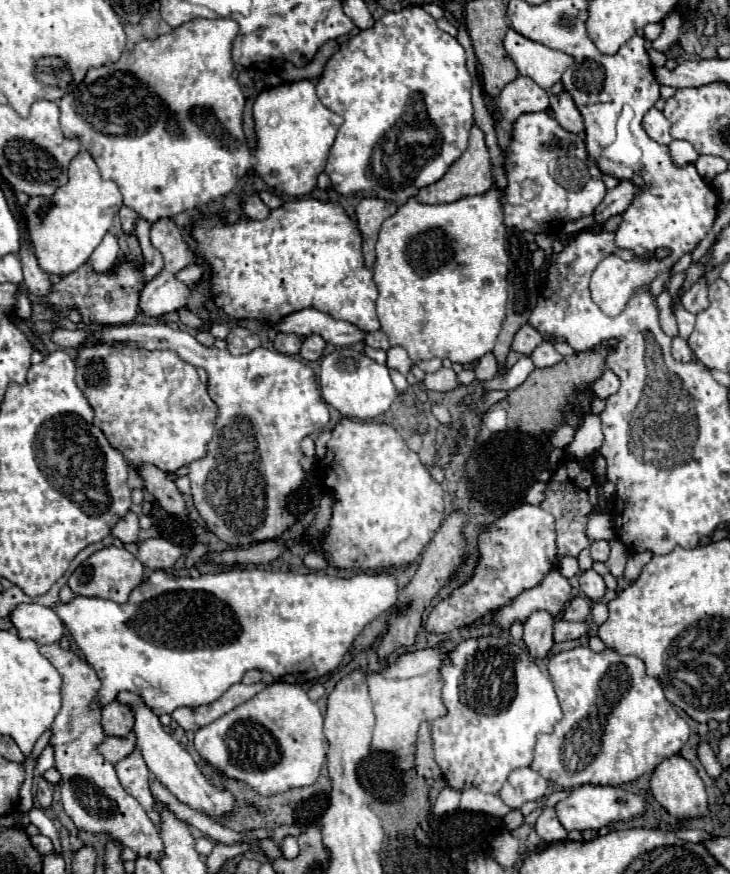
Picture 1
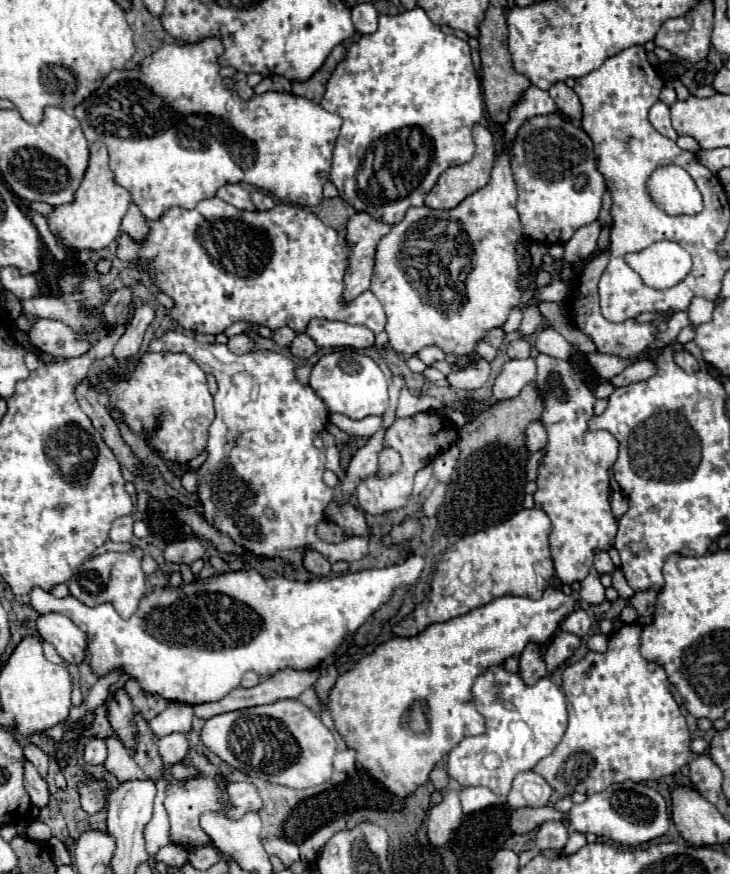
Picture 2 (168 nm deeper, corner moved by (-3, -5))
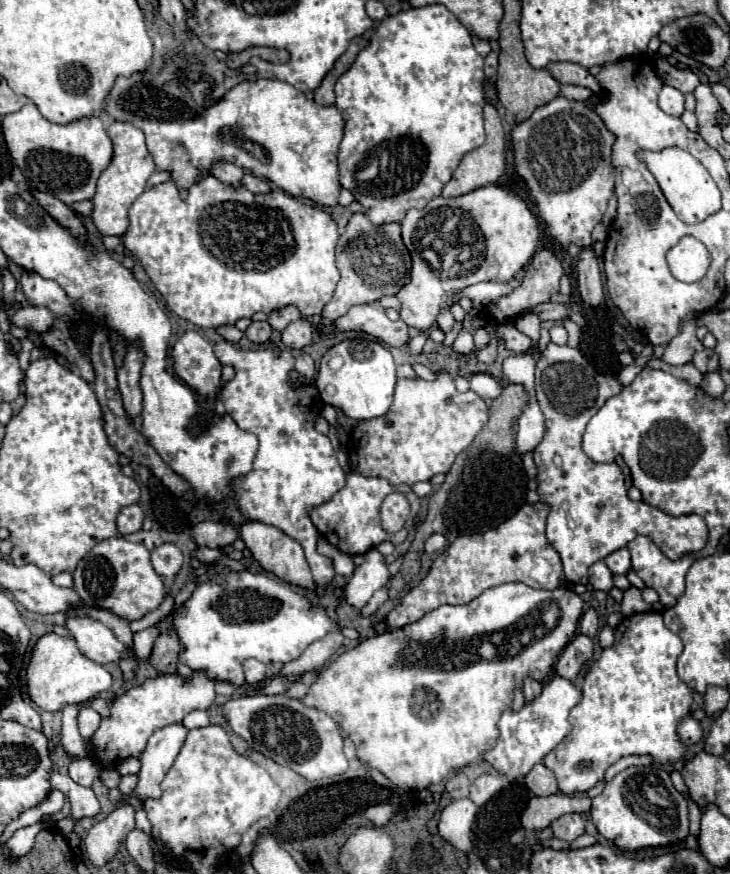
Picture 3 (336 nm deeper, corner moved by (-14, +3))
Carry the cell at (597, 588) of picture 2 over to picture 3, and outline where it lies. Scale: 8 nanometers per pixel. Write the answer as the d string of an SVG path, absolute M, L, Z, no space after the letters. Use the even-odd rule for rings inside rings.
M596 561L592 567L590 567L590 583L594 589L600 589L600 591L610 591L614 585L612 585L612 571L606 567L604 561Z

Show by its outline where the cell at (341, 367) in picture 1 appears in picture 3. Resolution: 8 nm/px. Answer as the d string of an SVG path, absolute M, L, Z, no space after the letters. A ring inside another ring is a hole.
M368 337L346 339L334 345L332 349L328 349L328 353L322 357L318 377L316 377L316 387L320 391L322 401L334 405L336 409L342 409L348 417L356 421L380 417L388 411L394 397L394 387L396 387L394 357L384 345L376 343L374 339ZM330 355L340 355L344 359L344 365L338 371L332 371L328 367Z

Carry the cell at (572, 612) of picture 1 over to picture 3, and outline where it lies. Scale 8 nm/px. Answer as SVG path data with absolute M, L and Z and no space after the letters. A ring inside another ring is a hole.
M588 607L580 619L580 633L588 637L594 637L598 633L598 613L592 607Z

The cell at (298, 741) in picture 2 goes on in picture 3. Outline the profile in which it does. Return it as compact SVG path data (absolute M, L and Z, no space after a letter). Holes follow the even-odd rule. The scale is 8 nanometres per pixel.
M242 695L230 699L222 707L222 715L228 727L254 751L270 757L278 765L290 767L310 781L334 777L348 769L338 723L322 711L306 707L300 699L290 699L288 695Z

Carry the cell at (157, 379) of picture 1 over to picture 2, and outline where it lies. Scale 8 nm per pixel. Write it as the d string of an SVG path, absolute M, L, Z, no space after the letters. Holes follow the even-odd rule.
M147 353L141 357L137 369L113 383L113 381L105 381L101 379L101 389L109 391L111 397L111 405L115 409L119 409L123 413L123 421L141 437L147 439L147 443L159 453L163 455L167 461L177 461L177 463L189 463L191 459L195 459L207 445L207 429L215 417L213 411L213 397L207 389L207 377L205 371L193 361L189 359L189 355L185 353Z

